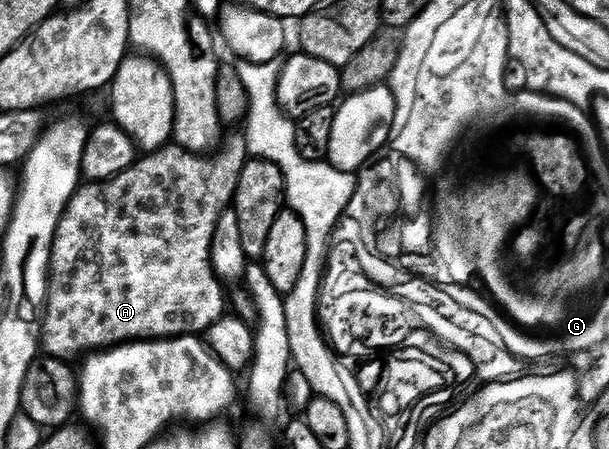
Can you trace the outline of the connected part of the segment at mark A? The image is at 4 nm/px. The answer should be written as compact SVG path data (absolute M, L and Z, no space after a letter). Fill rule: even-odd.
M243 133L232 134L229 138L227 135L221 141L218 149L211 156L193 154L191 150L184 150L178 145L169 144L133 162L131 168L123 170L117 178L110 178L106 182L88 182L81 185L70 199L65 214L61 216L56 239L53 241L50 285L47 287L46 301L48 319L44 322L44 338L42 334L43 353L54 358L68 360L71 359L71 354L81 353L80 355L83 355L85 352L98 352L103 348L141 340L200 336L209 331L217 321L224 318L226 314L224 290L220 287L221 279L217 275L216 267L212 265L212 241L218 220L224 211L233 205L236 190L240 187L242 168L246 168L248 161L250 161L250 155L247 137Z

